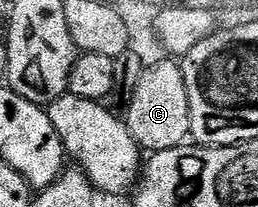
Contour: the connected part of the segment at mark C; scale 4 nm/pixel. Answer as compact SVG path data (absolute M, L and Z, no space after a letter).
M174 59L151 64L142 73L132 95L132 103L124 111L124 120L139 150L159 153L187 144L190 137L190 104L188 87L184 87L181 64Z

